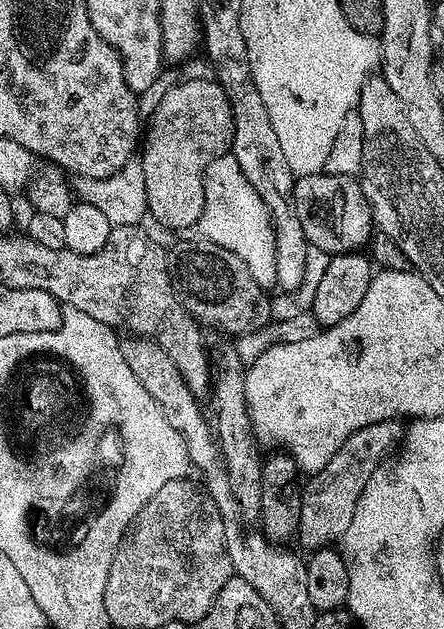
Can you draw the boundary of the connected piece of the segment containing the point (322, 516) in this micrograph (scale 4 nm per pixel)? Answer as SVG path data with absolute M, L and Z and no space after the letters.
M397 420L370 424L370 428L354 432L354 436L338 448L330 464L303 483L298 542L305 546L305 551L328 548L343 539L346 528L350 528L350 520L354 520L354 508L358 508L362 488L366 488L370 476L374 476L376 469L385 461L384 453L392 449L395 451L401 445L405 429L405 423Z

